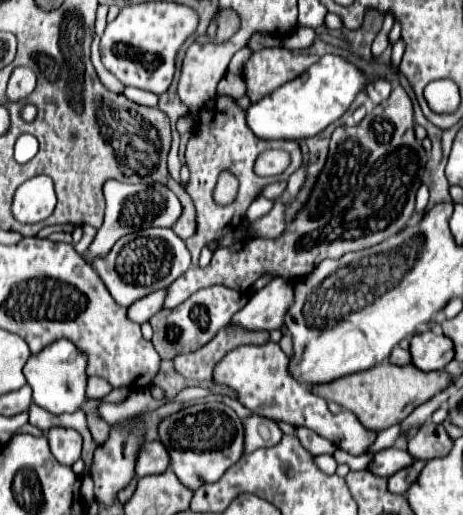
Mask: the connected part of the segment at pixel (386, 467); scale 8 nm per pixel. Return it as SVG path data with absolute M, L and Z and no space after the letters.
M388 447L388 449L382 449L382 451L374 453L374 459L368 465L368 471L372 471L378 477L390 477L392 473L408 467L412 461L414 459L408 455L408 451Z

